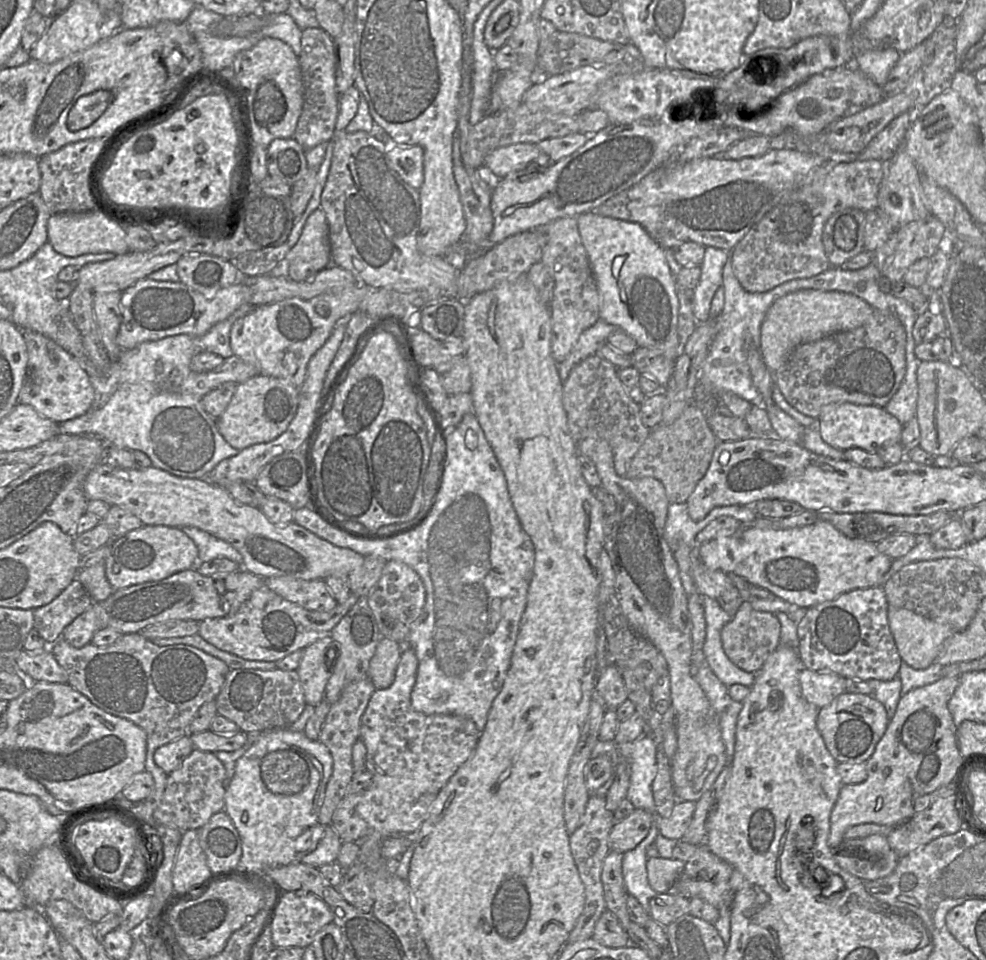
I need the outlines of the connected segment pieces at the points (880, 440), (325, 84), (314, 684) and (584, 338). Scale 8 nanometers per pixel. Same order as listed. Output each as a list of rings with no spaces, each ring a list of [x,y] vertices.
[[[848,402],[824,406],[817,420],[823,441],[842,451],[860,448],[867,452],[876,452],[886,442],[900,442],[903,430],[899,420],[884,408]]]
[[[322,28],[301,31],[299,63],[303,82],[303,107],[293,137],[304,150],[308,150],[333,138],[339,110],[333,39]]]
[[[325,635],[305,647],[297,668],[306,704],[316,707],[324,698],[330,676],[327,650],[334,645],[330,635]]]
[[[601,318],[593,326],[584,330],[569,355],[558,363],[558,374],[562,382],[568,378],[573,367],[587,357],[598,353],[600,347],[607,343],[608,337],[616,330],[618,328],[615,325],[609,324]]]

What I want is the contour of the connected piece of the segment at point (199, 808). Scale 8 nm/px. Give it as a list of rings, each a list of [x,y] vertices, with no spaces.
[[[195,748],[182,764],[168,774],[162,799],[153,817],[159,825],[181,832],[202,828],[216,813],[224,810],[226,770],[211,752]]]

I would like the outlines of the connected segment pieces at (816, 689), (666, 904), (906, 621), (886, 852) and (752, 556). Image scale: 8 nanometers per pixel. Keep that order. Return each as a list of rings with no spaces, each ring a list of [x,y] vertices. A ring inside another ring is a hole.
[[[803,667],[799,681],[804,698],[818,709],[846,692],[845,678],[833,672],[818,672]]]
[[[668,893],[657,894],[650,900],[650,918],[664,928],[676,919],[689,914],[690,899]]]
[[[888,605],[888,623],[901,660],[916,670],[926,669],[932,665],[945,640],[955,633],[948,625],[891,605]]]
[[[871,835],[862,839],[849,839],[842,842],[849,860],[841,856],[837,864],[862,881],[874,881],[890,875],[896,868],[899,857],[891,849],[887,837]]]
[[[819,521],[790,529],[763,529],[743,525],[732,535],[716,534],[710,541],[700,544],[699,562],[710,570],[732,572],[753,586],[769,590],[793,606],[809,608],[854,589],[880,586],[883,575],[891,567],[892,559],[879,552],[876,543],[850,539],[831,523]]]

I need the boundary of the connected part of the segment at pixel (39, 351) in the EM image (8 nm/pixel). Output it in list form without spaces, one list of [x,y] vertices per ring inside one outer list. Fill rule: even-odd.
[[[22,330],[28,362],[19,403],[33,407],[40,415],[56,423],[85,414],[91,407],[95,391],[90,377],[81,364],[61,346],[32,330]]]

